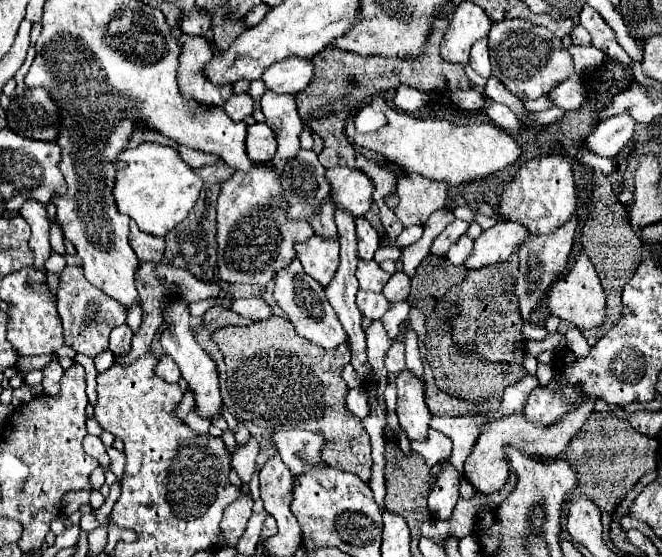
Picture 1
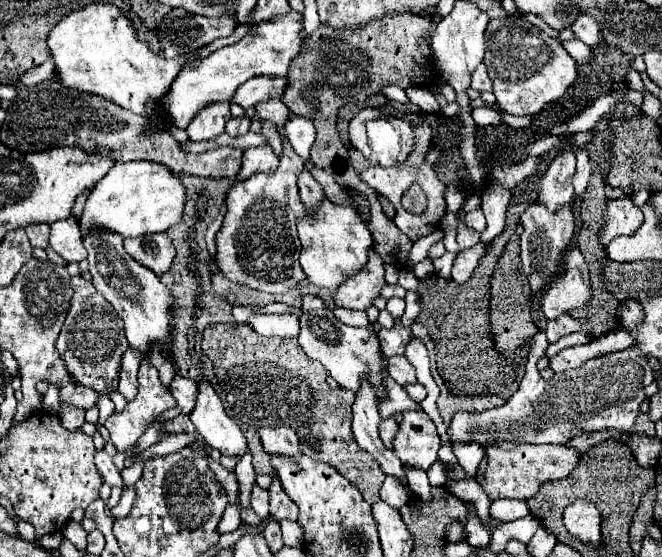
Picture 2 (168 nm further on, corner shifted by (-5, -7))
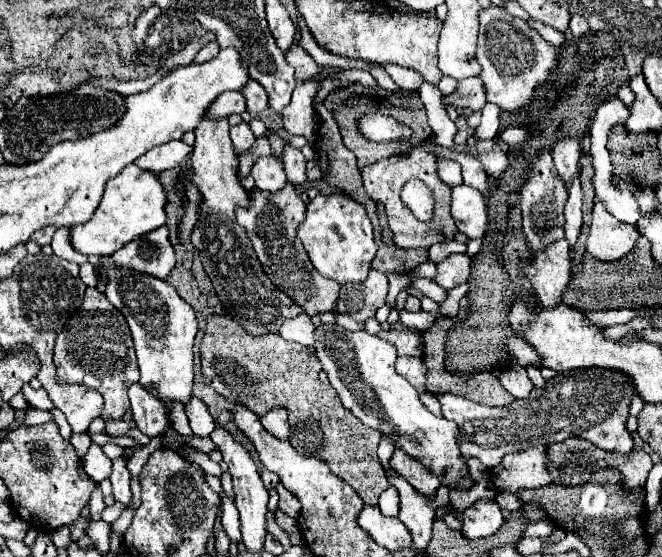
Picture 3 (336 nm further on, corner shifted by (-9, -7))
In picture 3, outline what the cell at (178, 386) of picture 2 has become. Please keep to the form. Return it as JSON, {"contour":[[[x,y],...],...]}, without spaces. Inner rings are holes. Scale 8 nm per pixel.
{"contour":[[[194,396],[190,398],[190,402],[186,402],[186,416],[196,436],[208,436],[214,430],[214,418],[208,412],[208,406],[200,398]]]}

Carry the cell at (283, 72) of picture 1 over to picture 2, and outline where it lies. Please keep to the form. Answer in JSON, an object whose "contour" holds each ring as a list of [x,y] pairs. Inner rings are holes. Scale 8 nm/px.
{"contour":[[[256,76],[256,78],[248,80],[246,84],[242,84],[242,88],[238,88],[238,92],[234,92],[230,102],[238,104],[242,108],[250,108],[262,100],[280,98],[284,94],[284,88],[286,88],[286,78]]]}

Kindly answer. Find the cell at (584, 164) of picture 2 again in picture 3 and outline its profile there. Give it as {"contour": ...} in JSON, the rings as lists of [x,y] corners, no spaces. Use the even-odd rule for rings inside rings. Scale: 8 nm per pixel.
{"contour":[[[580,174],[572,180],[570,196],[568,196],[568,202],[566,202],[566,208],[564,208],[564,216],[566,216],[566,224],[564,224],[566,240],[568,240],[570,248],[574,248],[576,240],[578,240],[578,234],[580,234],[580,228],[582,228],[582,186],[580,186]]]}

